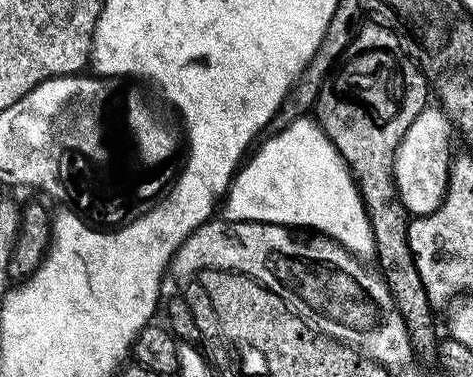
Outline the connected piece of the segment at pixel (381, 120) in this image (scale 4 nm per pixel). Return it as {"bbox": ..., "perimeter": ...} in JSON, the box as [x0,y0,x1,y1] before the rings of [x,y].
{"bbox":[312,21,440,357],"perimeter":[[[373,21],[363,22],[360,27],[360,35],[361,31],[362,40],[358,40],[358,37],[351,38],[350,45],[344,52],[344,61],[339,62],[337,66],[331,70],[330,74],[326,76],[324,85],[320,89],[320,97],[314,102],[312,115],[318,126],[322,128],[322,132],[328,137],[328,141],[332,141],[332,145],[338,150],[340,157],[346,163],[347,167],[350,168],[350,176],[354,179],[354,184],[358,186],[358,192],[362,194],[362,204],[366,207],[366,216],[372,225],[372,237],[374,238],[373,258],[375,260],[378,259],[378,263],[376,262],[377,270],[380,272],[382,278],[385,279],[386,284],[389,285],[392,297],[396,301],[400,313],[404,317],[408,335],[414,346],[415,353],[420,357],[427,357],[426,355],[433,356],[435,352],[437,352],[440,342],[440,334],[438,335],[437,329],[434,328],[434,314],[436,314],[436,311],[428,301],[428,293],[424,289],[424,281],[420,281],[420,273],[416,269],[414,254],[408,245],[408,225],[410,224],[410,219],[408,218],[408,212],[404,209],[404,205],[398,199],[398,190],[394,184],[394,155],[398,151],[400,141],[404,137],[404,133],[408,133],[408,125],[412,125],[412,121],[416,121],[416,117],[428,105],[428,99],[426,99],[426,79],[422,76],[422,74],[424,74],[423,68],[406,54],[406,50],[402,47],[402,40],[396,37],[396,33],[392,33],[387,27],[382,27],[380,24]]]}

